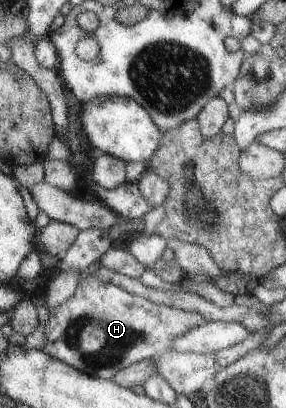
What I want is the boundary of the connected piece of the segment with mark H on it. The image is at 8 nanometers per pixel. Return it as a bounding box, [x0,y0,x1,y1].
[42,275,209,380]

